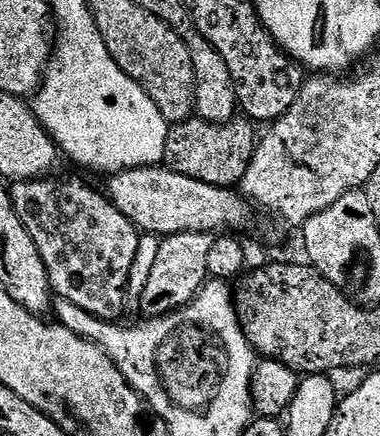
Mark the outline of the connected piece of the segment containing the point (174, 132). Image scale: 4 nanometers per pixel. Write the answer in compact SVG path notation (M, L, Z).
M192 118L189 120L182 120L180 124L172 124L167 129L167 137L165 138L165 154L163 155L163 164L169 170L173 170L177 174L185 174L185 178L197 178L197 182L209 182L209 186L217 186L218 188L235 188L242 185L245 178L245 170L249 170L249 162L255 153L255 145L257 143L257 132L255 136L256 125L246 118L236 118L228 120L226 124L210 124L208 120L201 120Z

